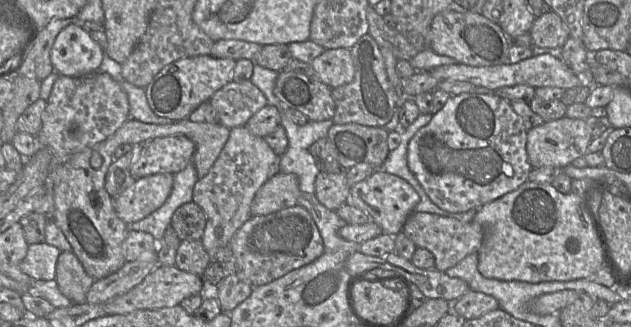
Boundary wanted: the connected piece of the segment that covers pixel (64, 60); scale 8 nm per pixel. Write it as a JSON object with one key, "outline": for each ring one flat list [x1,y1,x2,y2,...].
{"outline":[[71,23,56,37,50,58,58,74,79,77,99,71,104,54,80,23]]}

